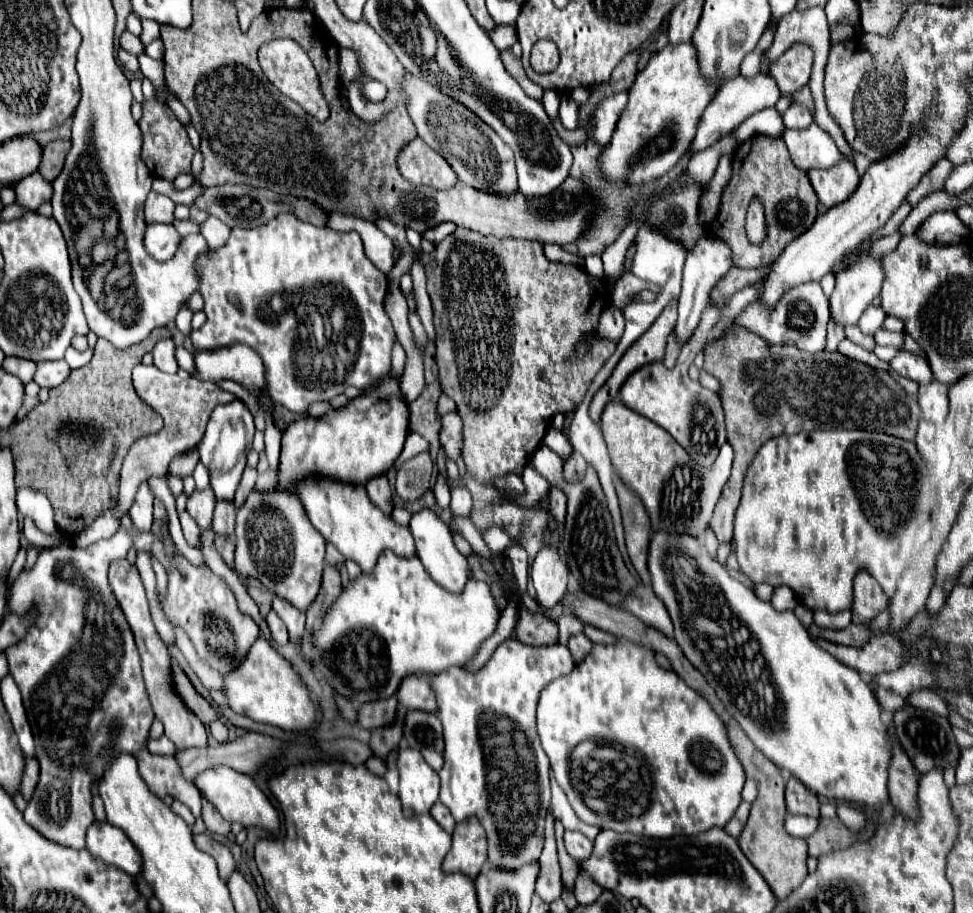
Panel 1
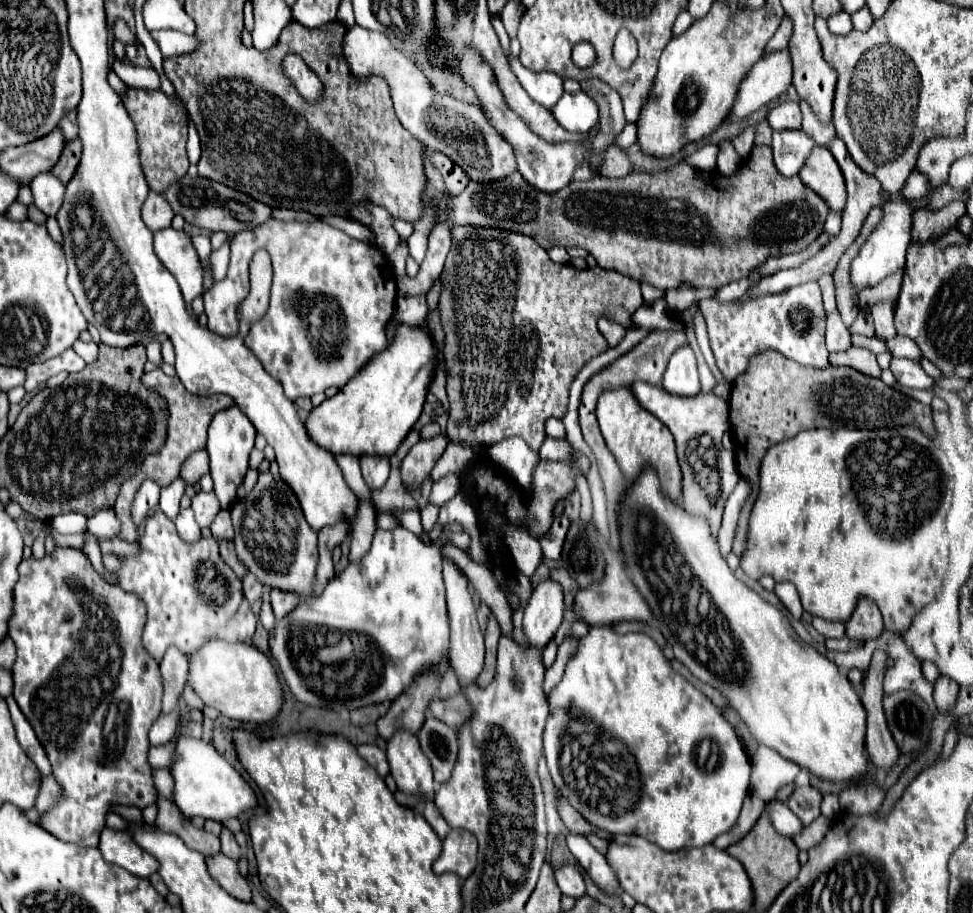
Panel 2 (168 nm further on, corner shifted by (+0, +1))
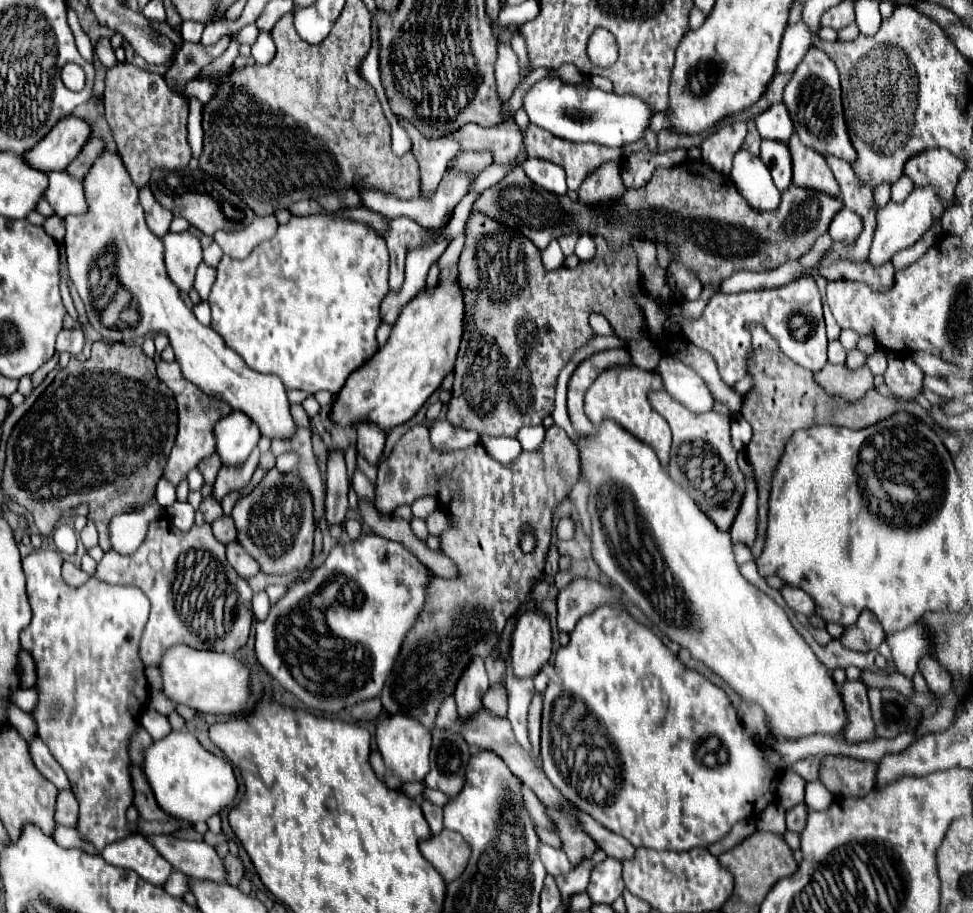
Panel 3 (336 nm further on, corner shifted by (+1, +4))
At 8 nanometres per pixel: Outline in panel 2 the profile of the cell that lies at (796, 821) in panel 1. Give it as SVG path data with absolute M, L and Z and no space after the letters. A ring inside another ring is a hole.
M773 801L771 803L771 823L773 827L781 833L781 835L797 835L803 829L803 823L799 821L799 817L795 817L795 813L791 813L791 809L787 809L785 803L781 801Z

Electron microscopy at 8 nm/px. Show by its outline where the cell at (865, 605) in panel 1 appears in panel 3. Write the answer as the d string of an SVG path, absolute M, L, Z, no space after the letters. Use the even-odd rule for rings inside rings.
M864 610L860 614L860 618L846 628L844 636L840 638L842 646L854 652L870 652L876 650L884 640L884 630L878 622L878 618L874 618L874 614L868 610Z

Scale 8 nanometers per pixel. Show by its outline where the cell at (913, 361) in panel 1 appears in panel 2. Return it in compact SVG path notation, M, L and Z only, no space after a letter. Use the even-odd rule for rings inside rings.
M893 359L889 369L897 377L899 385L913 387L913 389L931 389L935 385L935 381L913 359Z

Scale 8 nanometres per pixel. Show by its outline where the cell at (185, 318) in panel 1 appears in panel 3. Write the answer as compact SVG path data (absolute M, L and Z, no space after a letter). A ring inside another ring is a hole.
M168 232L162 240L166 246L166 268L170 280L178 286L178 290L190 292L196 268L202 262L202 248L198 238L194 238L190 232Z

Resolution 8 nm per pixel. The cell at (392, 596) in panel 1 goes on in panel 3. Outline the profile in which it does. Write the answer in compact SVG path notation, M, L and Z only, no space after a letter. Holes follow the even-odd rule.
M370 534L370 536L364 536L364 538L358 538L358 540L352 540L352 542L338 542L330 554L326 556L324 564L318 566L312 576L308 580L300 580L296 582L294 586L288 588L288 592L270 608L270 614L266 620L262 622L256 622L256 654L258 654L258 662L266 668L268 674L272 674L286 690L290 690L292 694L296 694L308 708L312 710L320 710L320 712L326 712L326 714L336 714L340 710L344 710L346 706L354 706L358 702L364 702L364 700L370 700L370 698L376 698L380 696L382 692L382 686L386 682L386 676L390 674L392 666L394 666L394 658L398 656L398 650L400 650L400 644L402 644L402 638L406 636L406 630L410 630L410 626L414 624L414 618L418 616L418 610L422 608L422 602L424 602L424 596L426 596L426 584L428 584L428 570L424 568L424 564L420 564L400 542L392 542L392 540L386 540L382 536L376 536L376 534ZM336 576L346 576L354 586L354 594L352 594L352 602L348 604L328 604L324 608L320 606L314 606L312 604L312 596L316 596L322 586L326 586L330 580L334 580Z

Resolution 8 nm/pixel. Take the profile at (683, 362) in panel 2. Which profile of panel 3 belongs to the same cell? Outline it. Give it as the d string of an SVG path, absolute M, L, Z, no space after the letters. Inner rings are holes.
M660 360L658 374L664 380L666 392L692 412L714 410L712 392L690 366L680 364L680 360Z

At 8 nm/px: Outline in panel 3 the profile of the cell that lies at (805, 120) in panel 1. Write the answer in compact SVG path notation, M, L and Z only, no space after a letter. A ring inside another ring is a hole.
M774 104L768 110L764 110L762 114L754 116L754 124L756 124L762 140L786 142L794 134L790 114L788 114L786 106L782 106L782 104Z

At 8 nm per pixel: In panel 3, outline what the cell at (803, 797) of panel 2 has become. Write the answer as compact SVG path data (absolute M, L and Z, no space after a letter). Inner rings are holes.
M798 804L794 806L792 810L786 812L786 828L790 832L796 832L796 834L802 834L804 826L806 826L806 804Z

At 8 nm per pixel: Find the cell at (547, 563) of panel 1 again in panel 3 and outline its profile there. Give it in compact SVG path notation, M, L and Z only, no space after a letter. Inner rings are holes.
M536 610L520 616L512 634L512 672L516 678L532 678L552 654L552 632L548 620Z

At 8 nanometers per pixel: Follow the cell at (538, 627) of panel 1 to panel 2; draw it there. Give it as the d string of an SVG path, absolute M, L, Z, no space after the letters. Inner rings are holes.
M445 545L443 555L447 555L451 561L457 563L457 567L467 575L467 579L475 585L479 597L489 605L489 609L493 611L493 615L499 621L501 633L503 635L513 635L513 607L509 605L507 595L501 591L499 583L495 581L491 569L485 569L483 565L479 565L477 561L473 561L463 549L455 547L455 545Z

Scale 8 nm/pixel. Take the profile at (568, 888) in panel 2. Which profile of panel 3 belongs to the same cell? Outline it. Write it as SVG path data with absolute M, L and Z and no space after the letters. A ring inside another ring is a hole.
M540 842L540 846L538 846L538 856L540 856L540 860L542 860L542 864L544 864L544 868L546 868L548 874L558 876L558 874L570 872L570 862L568 862L566 854L562 854L562 850L552 848L552 846Z

